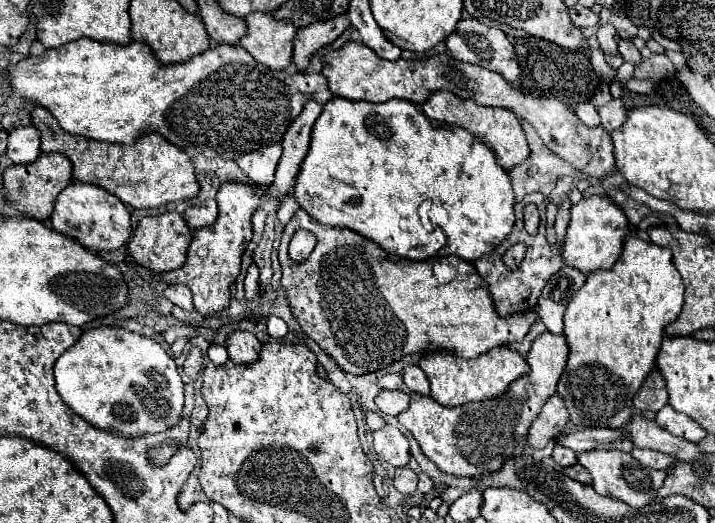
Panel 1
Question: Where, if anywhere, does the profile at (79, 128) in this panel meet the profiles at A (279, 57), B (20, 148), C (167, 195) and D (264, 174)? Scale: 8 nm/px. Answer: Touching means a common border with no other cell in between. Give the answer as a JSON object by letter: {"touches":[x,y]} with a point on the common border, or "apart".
{"A":{"touches":[258,61]},"B":"apart","C":{"touches":[104,141]},"D":{"touches":[257,149]}}

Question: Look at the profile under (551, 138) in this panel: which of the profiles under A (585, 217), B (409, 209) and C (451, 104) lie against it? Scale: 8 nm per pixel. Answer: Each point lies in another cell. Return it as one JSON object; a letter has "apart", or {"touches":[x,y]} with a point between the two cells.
{"A":"apart","B":{"touches":[377,102]},"C":{"touches":[472,100]}}

